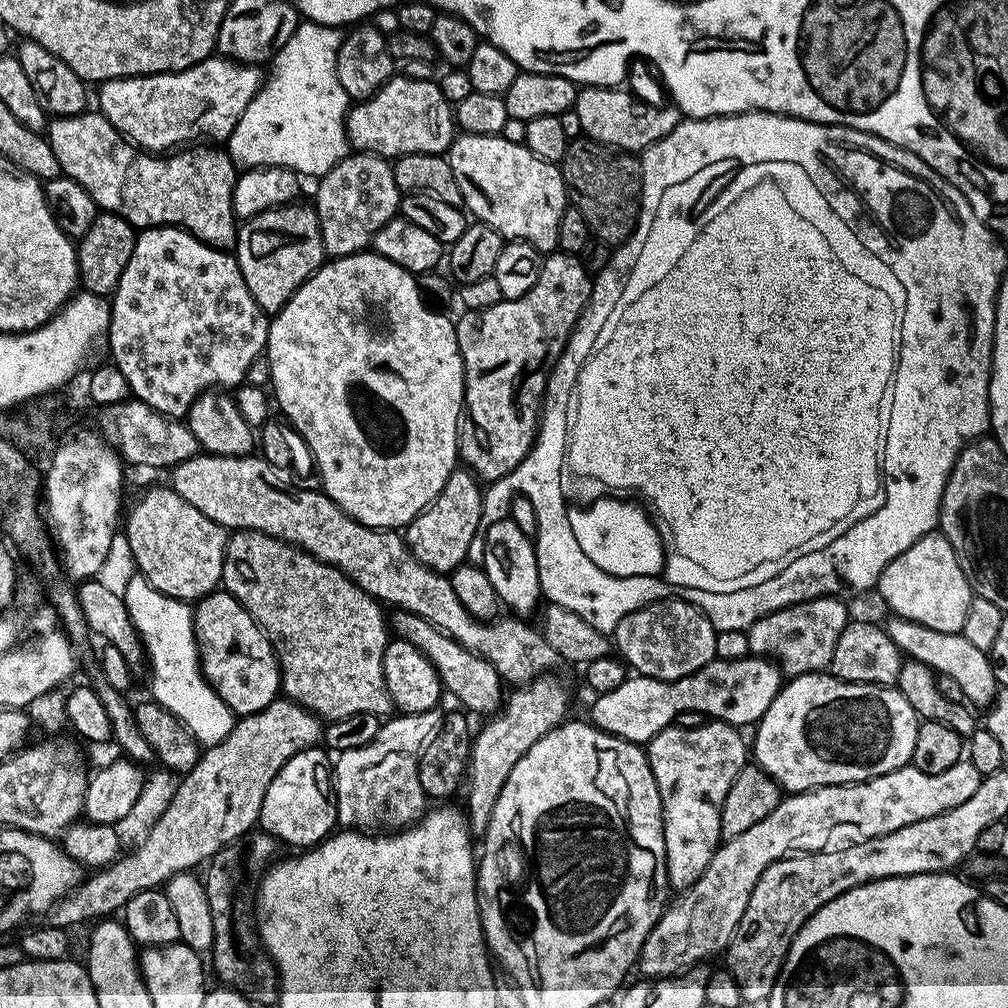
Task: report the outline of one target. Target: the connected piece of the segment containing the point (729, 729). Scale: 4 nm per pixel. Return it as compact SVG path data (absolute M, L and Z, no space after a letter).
M705 722L696 728L669 726L646 745L650 770L664 807L669 889L692 888L722 843L720 807L746 763L746 740L744 744L740 732L739 727L723 722Z

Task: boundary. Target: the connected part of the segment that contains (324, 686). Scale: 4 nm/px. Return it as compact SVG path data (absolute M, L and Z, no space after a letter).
M236 530L229 535L224 551L222 588L254 617L268 635L280 663L280 687L287 699L324 722L350 718L350 714L359 712L384 718L393 711L384 677L384 651L390 639L386 616L384 620L380 613L381 605L346 573L339 572L332 564L314 559L295 544L287 544L285 540L265 532Z

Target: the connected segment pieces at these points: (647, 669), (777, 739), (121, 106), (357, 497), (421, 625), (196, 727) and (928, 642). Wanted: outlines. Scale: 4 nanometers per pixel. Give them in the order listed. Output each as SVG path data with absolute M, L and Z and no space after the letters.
M657 600L626 614L618 622L614 648L633 673L655 680L677 680L716 659L716 633L714 625L695 604L687 604L685 600Z
M808 672L804 676L791 677L781 687L780 693L774 698L774 702L770 702L770 706L766 710L766 714L755 725L756 741L751 741L750 752L754 757L755 763L761 770L776 784L779 784L785 793L795 794L798 792L809 792L815 788L822 786L838 786L839 784L857 784L863 780L870 778L878 778L882 774L890 774L894 770L905 767L911 761L914 754L914 738L916 737L916 726L918 717L916 712L910 706L910 702L906 702L906 698L900 693L899 687L885 686L882 684L855 684L854 682L846 682L845 680L837 680L831 674L824 672Z
M213 54L202 63L181 72L160 72L157 76L124 76L120 80L106 80L99 85L98 111L137 148L152 154L164 154L177 146L203 141L200 140L203 136L208 142L224 142L234 130L238 118L242 118L242 110L246 110L248 103L259 94L262 83L260 71L259 67L240 64L237 60L225 60L223 56Z
M365 250L362 252L355 252L352 256L337 256L321 264L318 271L316 271L305 284L300 285L300 289L292 295L290 302L286 302L286 306L282 306L279 312L271 317L268 325L268 346L266 355L270 362L270 374L272 375L270 388L274 393L275 403L278 405L279 411L281 408L281 410L285 412L283 415L286 417L287 423L291 424L292 427L300 433L301 438L307 442L309 450L312 451L314 468L318 473L318 480L320 476L321 482L324 483L321 484L322 491L325 492L325 494L327 494L327 496L331 498L345 514L347 514L347 516L353 516L359 524L365 524L368 528L383 528L385 530L403 529L413 520L413 518L415 518L415 516L424 511L424 509L436 499L436 495L440 493L442 486L446 486L450 474L457 471L458 437L460 434L460 421L462 419L462 413L464 412L464 363L462 362L460 347L458 346L455 323L453 323L451 319L448 321L440 312L443 311L433 310L426 303L425 297L421 293L417 277L413 275L413 273L407 272L405 268L398 266L394 262L390 262L386 258L382 258L374 250Z
M400 610L395 615L396 617L393 620L391 617L390 620L395 635L414 645L436 667L443 691L447 695L449 692L461 704L457 704L461 709L467 710L469 713L488 712L487 714L492 714L501 707L502 681L498 670L494 670L494 666L490 666L490 662L486 662L486 658L466 650L466 646L462 646L457 640L450 638L430 622L426 622L426 618L418 618L418 614Z
M139 574L129 578L122 595L136 633L140 635L146 664L152 667L151 699L174 714L197 744L211 746L222 742L226 734L230 734L234 714L200 671L200 654L196 651L196 631L192 625L193 605L162 594Z
M900 614L891 618L893 620L886 624L886 631L896 649L907 659L917 660L920 664L930 666L933 672L940 676L954 678L954 682L962 686L962 694L969 705L991 705L996 698L998 685L989 653L978 650L978 646L966 642L966 638L961 633L930 630L930 626L922 626Z

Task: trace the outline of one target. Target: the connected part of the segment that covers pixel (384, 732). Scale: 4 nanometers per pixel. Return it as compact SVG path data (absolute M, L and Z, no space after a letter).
M435 707L425 712L393 715L381 723L378 734L366 746L346 750L335 757L332 790L336 822L341 829L391 834L415 824L424 815L426 797L418 782L418 762L421 750L444 721L445 713L440 711Z

